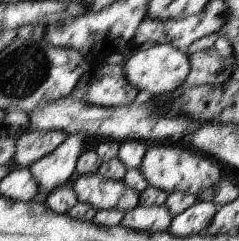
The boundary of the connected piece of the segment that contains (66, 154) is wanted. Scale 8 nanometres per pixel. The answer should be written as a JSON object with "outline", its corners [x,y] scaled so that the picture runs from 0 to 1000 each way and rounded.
{"outline":[[[297,552],[205,639],[121,685],[121,714],[163,776],[172,813],[243,768],[289,759],[314,718],[314,676],[343,622],[351,564]]]}

